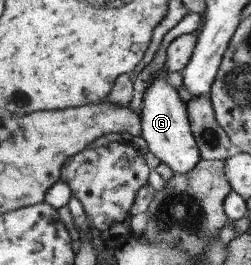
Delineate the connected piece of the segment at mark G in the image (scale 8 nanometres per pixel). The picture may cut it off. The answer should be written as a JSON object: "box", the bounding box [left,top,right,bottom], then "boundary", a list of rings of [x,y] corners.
{"box":[139,68,200,174],"boundary":[[[160,68],[143,93],[139,136],[146,142],[148,152],[157,156],[157,160],[166,164],[173,174],[185,174],[194,168],[200,156],[190,130],[186,104],[179,98],[178,89],[166,82],[166,75],[167,70]]]}

